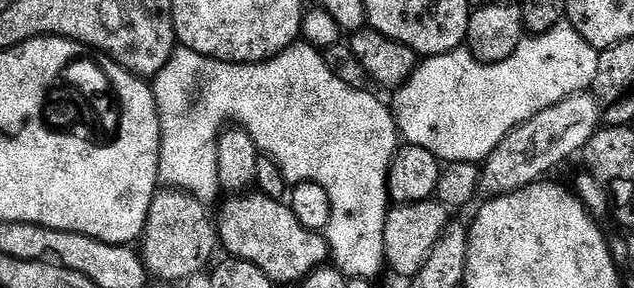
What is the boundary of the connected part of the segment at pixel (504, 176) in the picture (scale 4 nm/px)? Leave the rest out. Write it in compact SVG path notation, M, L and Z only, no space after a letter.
M584 91L574 97L566 97L559 105L541 111L524 125L516 127L501 144L489 154L481 165L479 188L488 198L501 197L534 185L544 180L550 169L558 167L562 161L578 154L589 143L589 139L600 128L601 114L594 96Z

